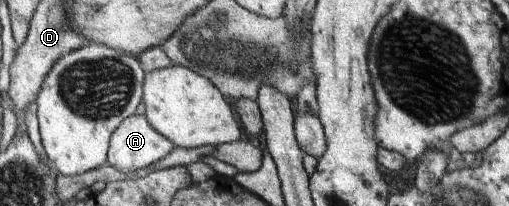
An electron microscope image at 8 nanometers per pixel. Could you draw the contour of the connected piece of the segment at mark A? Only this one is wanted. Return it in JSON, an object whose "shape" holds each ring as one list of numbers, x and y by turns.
{"shape":[[145,115,126,118,111,135,107,164,129,174,165,158,174,144,156,131]]}

